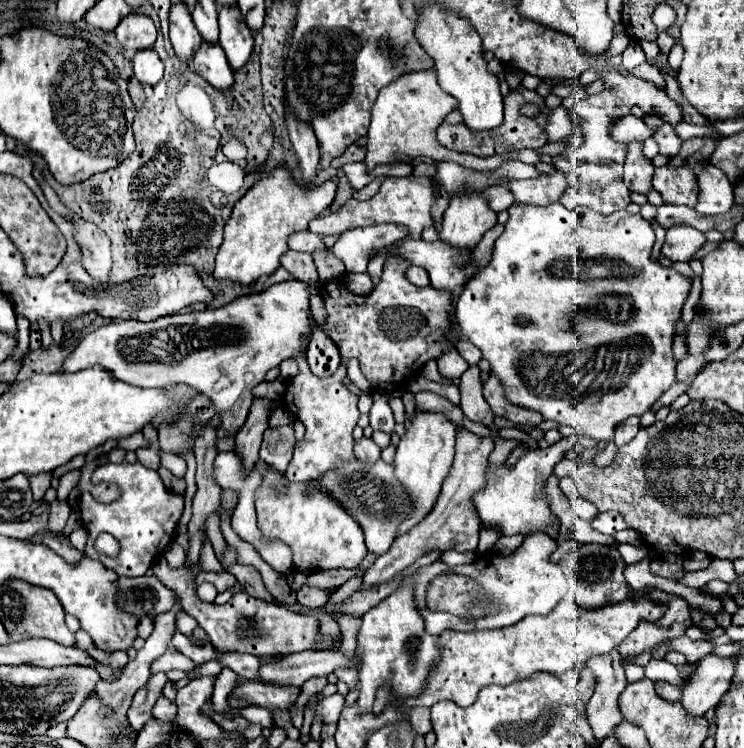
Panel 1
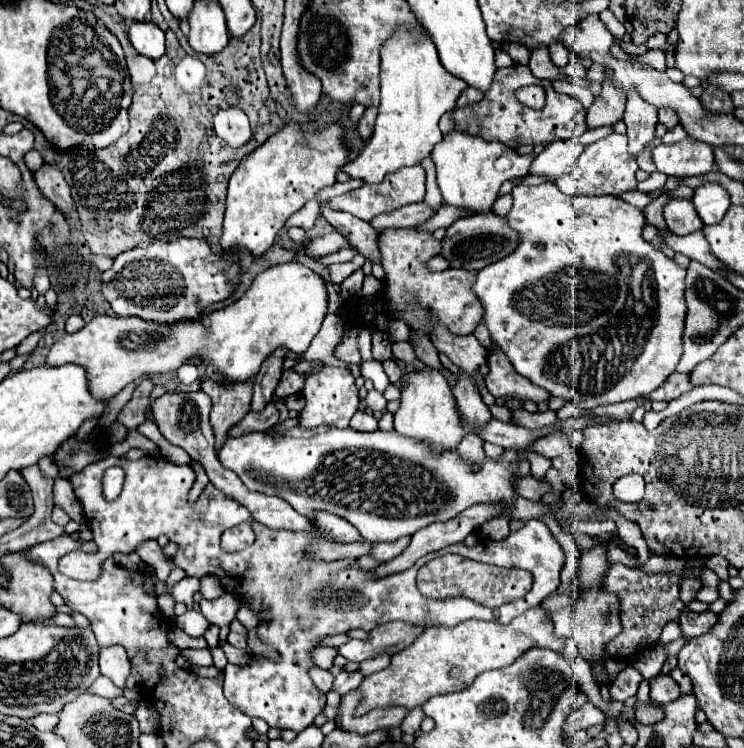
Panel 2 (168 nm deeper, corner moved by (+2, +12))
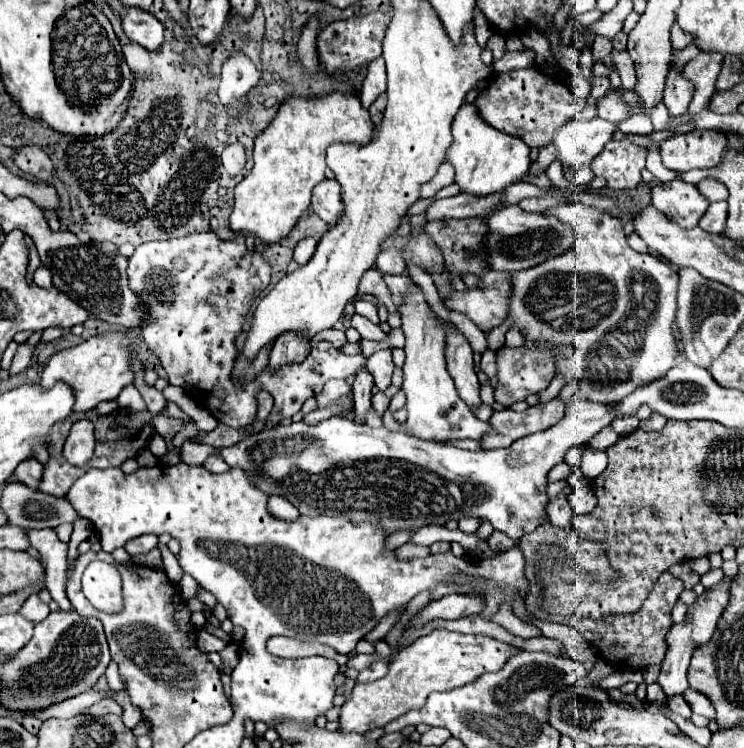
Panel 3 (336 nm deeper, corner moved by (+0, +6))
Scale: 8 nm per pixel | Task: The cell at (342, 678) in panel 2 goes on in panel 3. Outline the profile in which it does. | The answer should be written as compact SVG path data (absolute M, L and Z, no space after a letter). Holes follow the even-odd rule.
M377 658L367 670L361 670L357 676L357 684L365 684L365 682L373 682L381 676L387 674L387 660L385 658Z

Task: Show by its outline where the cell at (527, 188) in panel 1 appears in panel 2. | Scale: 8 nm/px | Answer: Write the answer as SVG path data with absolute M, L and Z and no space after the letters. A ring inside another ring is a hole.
M581 138L553 140L533 160L529 172L531 174L543 174L551 180L557 180L559 176L569 174L577 166L577 160L583 154L583 150L585 150L585 144L581 142Z

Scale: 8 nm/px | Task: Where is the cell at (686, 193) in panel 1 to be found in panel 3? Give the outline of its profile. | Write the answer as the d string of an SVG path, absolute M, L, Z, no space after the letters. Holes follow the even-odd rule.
M693 130L665 140L661 144L661 160L663 166L673 172L715 168L723 158L725 146L725 134L719 134L717 130Z

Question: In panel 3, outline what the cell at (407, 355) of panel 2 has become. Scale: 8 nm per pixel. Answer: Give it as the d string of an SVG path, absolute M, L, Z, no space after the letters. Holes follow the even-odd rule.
M353 314L351 326L353 326L363 338L367 338L367 340L387 340L387 336L389 336L389 334L383 332L377 324L373 324L371 320L367 320L367 318L359 316L359 314Z

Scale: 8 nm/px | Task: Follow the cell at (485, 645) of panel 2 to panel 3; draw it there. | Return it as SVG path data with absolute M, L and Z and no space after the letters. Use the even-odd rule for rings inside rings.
M433 630L431 634L421 636L407 648L399 650L383 678L369 684L355 684L351 700L341 706L339 722L343 732L367 732L371 728L383 728L397 716L423 708L431 692L447 692L477 680L485 672L501 670L517 652L517 646L489 636L467 636L451 630Z

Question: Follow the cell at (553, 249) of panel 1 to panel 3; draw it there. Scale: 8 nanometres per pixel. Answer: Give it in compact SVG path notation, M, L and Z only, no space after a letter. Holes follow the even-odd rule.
M565 202L551 206L541 214L569 224L575 234L575 244L563 254L547 258L533 268L509 274L511 328L519 330L527 348L555 350L559 346L571 348L573 344L573 354L567 352L553 358L555 374L561 374L567 384L577 380L579 392L591 402L619 402L639 386L663 378L675 366L679 356L679 340L673 336L679 274L659 258L635 252L623 232L623 220L609 212L599 212L579 202Z

